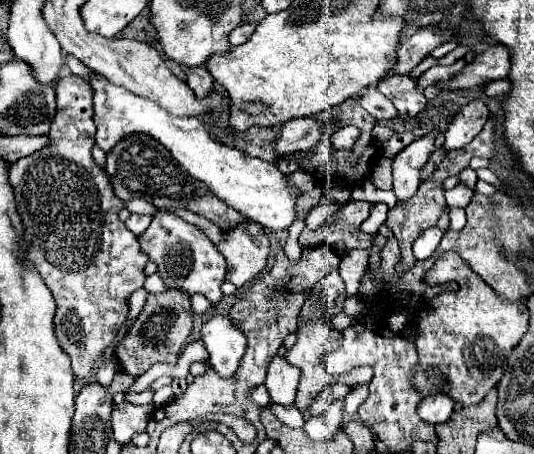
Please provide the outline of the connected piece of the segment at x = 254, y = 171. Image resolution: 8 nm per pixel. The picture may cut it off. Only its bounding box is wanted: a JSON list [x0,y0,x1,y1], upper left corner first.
[65,54,295,230]

